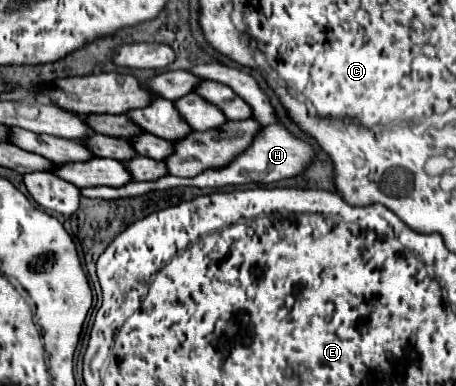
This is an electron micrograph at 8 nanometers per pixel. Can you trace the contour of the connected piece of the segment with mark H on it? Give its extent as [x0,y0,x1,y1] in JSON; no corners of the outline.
[80,124,314,200]

